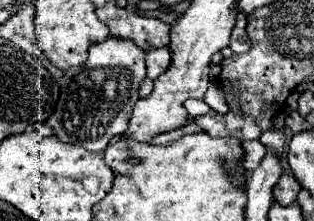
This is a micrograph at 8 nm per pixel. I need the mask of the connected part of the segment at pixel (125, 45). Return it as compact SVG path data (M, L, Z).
M113 35L91 45L89 59L75 69L67 69L57 81L61 97L55 105L55 113L47 121L53 127L55 137L85 147L87 151L103 153L109 139L127 129L131 109L139 101L139 87L147 77L145 55L145 49L141 49L133 39Z

